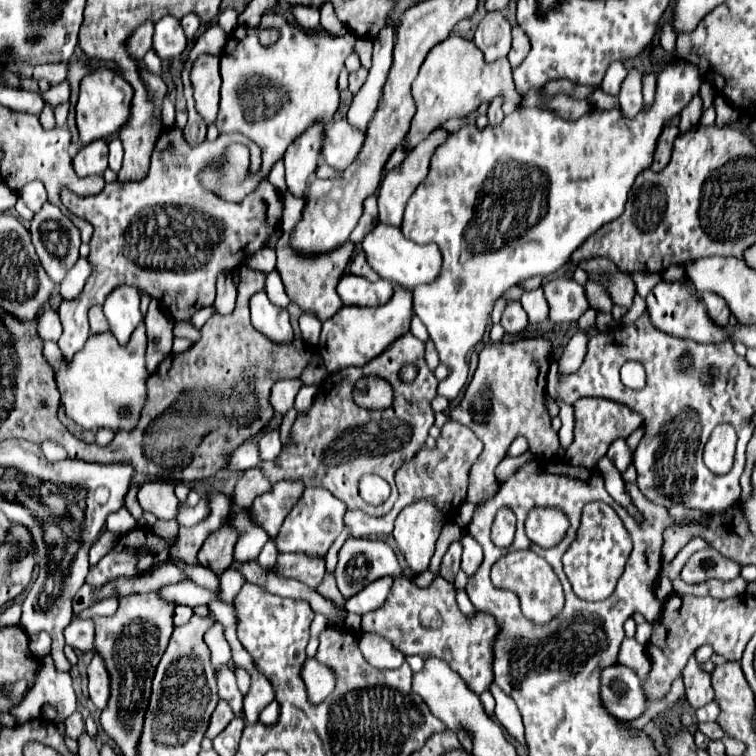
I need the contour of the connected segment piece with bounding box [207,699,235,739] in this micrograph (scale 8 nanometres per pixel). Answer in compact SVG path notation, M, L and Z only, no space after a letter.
M221 699L219 705L217 705L217 709L215 709L213 715L211 715L211 723L209 723L209 729L207 729L207 737L209 737L209 739L215 739L215 737L229 725L229 721L231 721L233 717L235 717L235 715L233 715L229 703Z

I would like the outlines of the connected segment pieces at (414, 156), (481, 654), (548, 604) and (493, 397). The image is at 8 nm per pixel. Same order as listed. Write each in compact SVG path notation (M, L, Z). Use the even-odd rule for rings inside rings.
M439 127L435 129L433 133L427 135L427 139L423 139L411 153L407 153L407 157L403 159L401 165L397 165L395 169L391 169L385 179L381 181L381 187L379 187L379 223L383 225L393 225L393 227L401 227L401 221L403 221L403 211L405 211L405 205L409 201L409 197L413 195L415 187L425 179L427 175L427 165L429 165L429 159L433 155L433 151L445 143L445 139L449 137L449 131Z
M461 541L451 543L441 563L441 577L435 577L435 581L425 589L417 587L409 577L395 577L385 605L371 613L365 613L361 619L361 629L389 639L393 647L405 655L437 657L445 661L455 673L463 675L463 681L473 693L481 695L493 681L493 643L499 627L497 621L483 611L477 611L473 617L461 613L455 601L455 589L451 585L459 571L461 551ZM423 609L429 611L429 619L425 619L425 623L421 617Z
M515 551L503 555L499 563L495 563L495 567L492 567L490 577L499 589L511 589L519 595L523 615L531 619L535 625L547 625L563 611L565 595L557 575L543 557L531 551Z
M543 337L523 339L515 343L489 343L479 353L477 371L461 403L449 413L453 421L469 427L485 445L483 453L477 457L469 473L467 501L481 503L497 493L499 485L495 477L495 467L505 457L515 437L525 437L529 449L538 457L564 458L565 450L560 446L557 433L551 429L551 419L547 415L547 409L543 407L545 375L549 369L551 353L551 343Z

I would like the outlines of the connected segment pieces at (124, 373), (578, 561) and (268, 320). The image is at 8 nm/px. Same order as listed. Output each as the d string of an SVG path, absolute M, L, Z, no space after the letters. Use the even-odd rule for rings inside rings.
M141 323L129 343L119 347L111 331L89 335L85 347L75 355L71 365L67 365L59 353L57 343L44 341L43 353L51 367L55 369L55 381L61 393L61 403L67 415L85 429L111 429L111 431L131 431L137 427L141 411L147 401L147 367L145 367L147 335ZM77 383L87 383L87 387L75 387Z
M587 503L583 507L583 515L581 515L581 525L577 529L577 537L575 541L569 545L569 549L563 555L563 571L567 575L567 579L573 585L573 591L577 597L585 599L585 601L603 601L607 599L615 585L617 579L623 573L625 561L629 559L633 549L631 537L623 525L623 521L619 519L619 515L613 511L613 507L609 507L607 503ZM617 535L627 543L627 545L619 545ZM621 563L621 565L619 565Z
M265 291L251 297L251 323L275 343L293 343L295 339L287 309L273 305Z

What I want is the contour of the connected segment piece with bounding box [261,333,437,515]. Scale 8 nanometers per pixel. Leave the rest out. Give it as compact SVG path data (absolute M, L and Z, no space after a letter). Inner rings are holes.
M413 333L397 339L383 355L375 357L363 367L347 367L337 373L331 373L319 387L313 407L307 413L301 413L293 425L291 437L293 445L283 449L275 463L261 463L261 471L271 483L279 479L303 479L305 487L323 487L339 497L347 509L361 509L369 515L385 515L391 511L397 489L395 489L395 471L415 457L433 425L431 399L437 395L437 379L425 363L425 343L419 341ZM407 363L419 367L415 383L401 383L399 369ZM377 375L391 383L393 387L393 405L389 409L361 409L353 403L351 391L357 379ZM367 473L381 475L391 485L391 495L381 505L369 505L359 497L359 479Z

